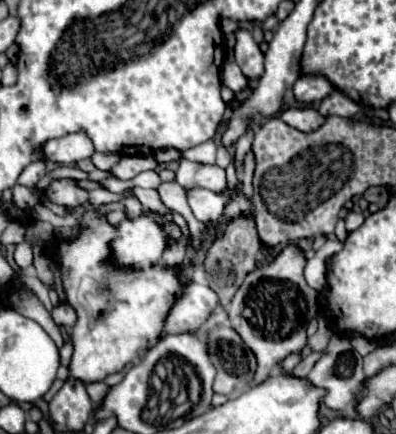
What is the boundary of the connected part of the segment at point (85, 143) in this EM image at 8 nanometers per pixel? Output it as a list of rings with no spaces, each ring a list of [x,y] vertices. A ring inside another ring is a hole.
[[[73,133],[59,139],[51,139],[45,141],[41,147],[43,157],[59,165],[73,165],[79,159],[91,157],[93,151],[93,143],[85,133]]]

